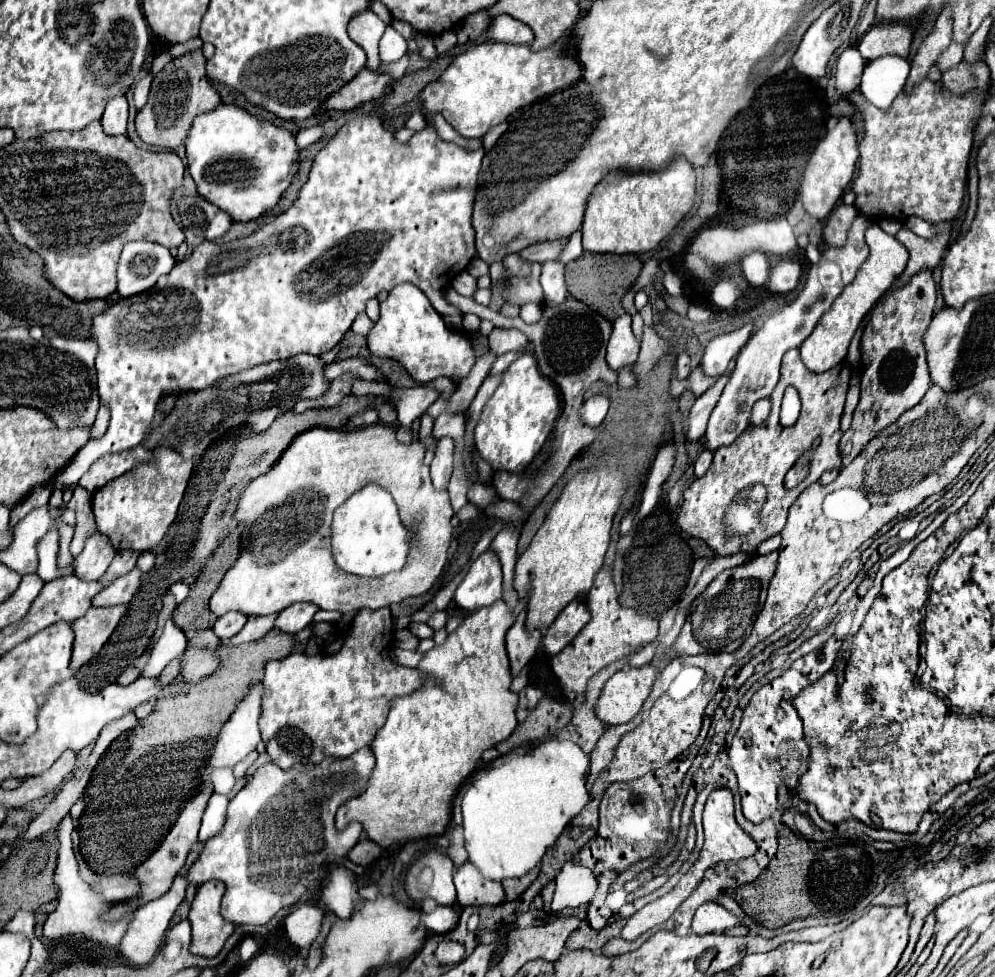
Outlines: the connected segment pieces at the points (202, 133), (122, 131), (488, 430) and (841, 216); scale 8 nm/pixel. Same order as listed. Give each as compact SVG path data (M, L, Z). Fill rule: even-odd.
M220 104L218 108L196 116L186 138L186 154L190 174L198 186L198 194L224 210L232 222L252 222L272 212L284 190L292 184L298 172L300 148L296 146L296 136L290 130L274 126L268 120L260 120L240 106Z
M124 96L112 98L106 104L104 116L102 116L102 128L108 136L126 136L126 124L128 124L128 102Z
M524 354L504 372L500 386L496 388L494 396L486 402L474 432L476 448L494 470L520 474L540 452L540 446L550 436L558 416L560 398L556 386L540 374L536 358L532 354Z
M840 204L828 218L824 230L822 230L822 236L826 240L828 246L844 246L846 244L846 238L848 238L848 230L854 222L854 218L858 216L858 210L854 206L846 206L846 204Z

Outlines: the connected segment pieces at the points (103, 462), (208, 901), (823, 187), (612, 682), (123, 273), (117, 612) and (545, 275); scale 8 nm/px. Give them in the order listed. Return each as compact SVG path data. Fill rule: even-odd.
M136 446L132 450L124 450L120 454L104 454L104 458L98 458L90 470L80 478L80 486L86 488L90 494L106 486L110 480L126 474L128 470L136 468L138 464L150 462L152 450L144 446Z
M210 880L198 888L188 916L192 924L192 954L216 956L234 932L234 926L220 916L220 900L224 890L226 886L220 880Z
M840 118L833 130L828 130L826 136L818 142L814 154L810 156L802 182L800 182L800 198L806 208L806 212L818 220L826 218L840 196L844 194L846 186L850 184L858 160L858 132L852 126L850 118Z
M646 664L644 668L618 670L606 682L598 698L598 718L608 726L630 722L646 702L658 674L660 670L656 670L652 664Z
M128 242L118 260L118 286L122 298L150 290L162 274L168 274L176 260L170 250L154 242Z
M126 606L112 608L90 608L82 618L72 622L72 630L76 634L74 650L72 650L72 670L76 672L82 664L86 664L100 648L106 644L120 618L124 616Z
M544 262L540 284L544 290L544 304L558 306L566 300L568 290L564 286L564 264L560 262Z

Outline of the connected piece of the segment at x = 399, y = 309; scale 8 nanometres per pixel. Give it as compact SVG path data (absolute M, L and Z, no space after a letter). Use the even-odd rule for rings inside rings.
M398 284L380 304L380 320L370 332L368 348L376 356L396 358L398 362L402 362L402 366L416 382L432 382L438 376L460 382L468 376L474 364L470 362L470 354L472 360L476 360L470 338L460 334L458 330L450 330L442 316L432 308L424 292L420 292L412 284Z

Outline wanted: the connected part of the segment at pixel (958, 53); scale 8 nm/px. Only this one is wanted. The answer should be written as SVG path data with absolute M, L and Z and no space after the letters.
M952 42L946 50L944 50L944 54L938 58L938 70L944 74L946 70L950 70L950 68L954 68L960 60L962 60L962 50L964 50L964 44L956 44L956 42Z

